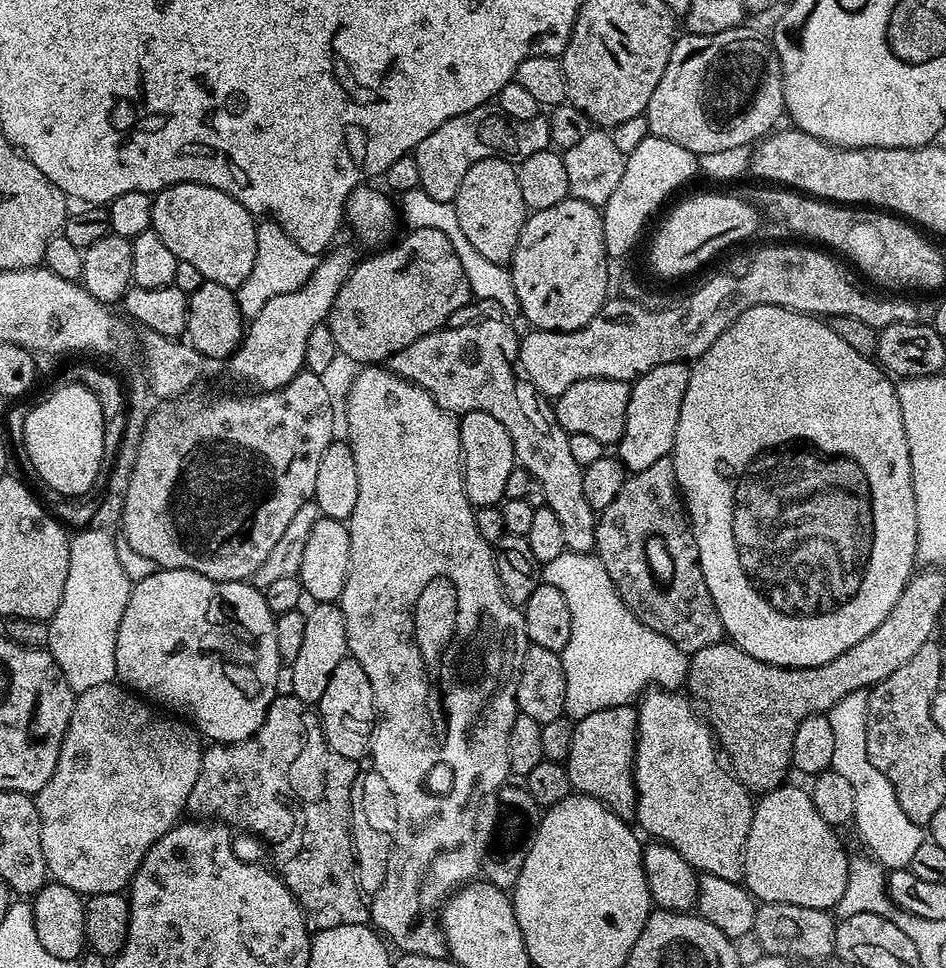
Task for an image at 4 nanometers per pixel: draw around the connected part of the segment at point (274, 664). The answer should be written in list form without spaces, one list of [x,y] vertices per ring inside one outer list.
[[[165,568],[150,574],[150,578],[142,578],[132,585],[132,593],[126,602],[126,610],[122,610],[122,622],[118,626],[118,638],[114,646],[114,662],[116,675],[133,693],[179,714],[185,721],[190,722],[201,737],[218,744],[237,744],[240,740],[249,740],[250,737],[262,726],[268,713],[268,707],[278,695],[276,687],[280,684],[280,667],[282,661],[278,650],[278,634],[276,633],[276,616],[266,606],[263,591],[256,588],[251,582],[243,580],[211,580],[194,570],[178,570]]]

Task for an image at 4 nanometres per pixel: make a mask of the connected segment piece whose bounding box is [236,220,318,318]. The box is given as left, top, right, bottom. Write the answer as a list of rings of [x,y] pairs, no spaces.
[[[261,221],[256,227],[256,237],[258,250],[255,254],[254,268],[246,282],[236,290],[240,312],[246,318],[256,316],[270,298],[299,289],[318,263],[317,257],[306,254],[280,226],[272,221]]]

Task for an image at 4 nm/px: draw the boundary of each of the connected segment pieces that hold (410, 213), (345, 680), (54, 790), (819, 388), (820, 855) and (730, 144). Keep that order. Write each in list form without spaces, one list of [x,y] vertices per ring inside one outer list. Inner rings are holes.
[[[415,188],[399,197],[398,208],[402,213],[403,223],[405,220],[409,229],[433,228],[442,230],[442,234],[446,234],[446,238],[450,238],[450,246],[454,246],[454,250],[458,254],[458,262],[462,262],[462,270],[466,270],[466,282],[477,301],[479,299],[493,300],[505,312],[501,313],[508,318],[512,318],[512,315],[515,317],[519,313],[520,303],[514,294],[511,271],[503,264],[490,262],[490,258],[478,254],[478,250],[474,250],[474,246],[470,246],[466,233],[462,231],[462,225],[458,223],[458,214],[452,204],[438,202],[438,198],[430,198],[430,194],[426,194],[420,188]]]
[[[351,654],[338,662],[334,674],[330,674],[330,683],[318,702],[320,725],[324,731],[326,742],[342,758],[350,758],[357,762],[367,757],[372,737],[376,730],[376,699],[374,686],[370,686],[370,678],[366,678],[366,670]]]
[[[113,682],[94,686],[90,690],[76,696],[76,705],[70,718],[70,726],[64,735],[64,741],[58,754],[58,766],[54,766],[54,774],[42,790],[35,793],[36,809],[40,815],[40,833],[42,834],[42,854],[46,858],[48,875],[55,883],[70,886],[70,890],[79,892],[81,896],[97,896],[111,892],[123,893],[131,885],[132,877],[136,875],[144,855],[162,839],[170,829],[175,828],[180,816],[188,808],[188,799],[198,782],[198,770],[204,757],[204,748],[199,735],[183,719],[173,718],[163,711],[157,710],[151,703],[145,702],[139,695],[133,694],[127,687]]]
[[[767,304],[766,306],[754,306],[748,308],[736,319],[736,321],[726,329],[720,337],[701,354],[700,359],[695,361],[690,368],[690,386],[686,386],[686,398],[682,398],[682,414],[678,418],[678,430],[676,431],[676,441],[671,450],[671,458],[676,471],[676,483],[682,493],[682,499],[686,505],[686,515],[692,526],[692,536],[698,546],[698,558],[702,566],[702,578],[706,578],[706,590],[710,590],[710,598],[714,598],[714,606],[718,610],[718,618],[722,622],[727,639],[746,650],[754,658],[758,658],[767,664],[782,666],[783,668],[820,668],[826,662],[838,658],[850,646],[862,642],[894,610],[902,590],[907,586],[908,581],[914,575],[917,567],[916,543],[918,542],[918,518],[916,517],[916,499],[914,498],[914,482],[912,481],[912,471],[910,470],[910,450],[906,442],[906,426],[902,418],[902,406],[898,402],[896,384],[893,377],[880,367],[875,359],[858,354],[847,342],[842,342],[841,338],[835,334],[827,322],[815,316],[809,316],[806,312],[795,312],[782,306]]]
[[[781,786],[775,788],[773,792],[765,792],[755,801],[752,810],[752,821],[750,822],[750,834],[746,838],[746,850],[744,851],[744,874],[743,883],[746,885],[749,893],[757,901],[769,904],[770,902],[786,902],[794,906],[810,906],[811,908],[822,908],[825,910],[835,909],[836,903],[842,898],[842,890],[846,890],[846,878],[850,871],[850,859],[844,853],[844,848],[840,845],[837,829],[832,828],[826,822],[822,822],[822,818],[818,815],[818,810],[814,810],[814,802],[811,795],[807,791],[804,792],[800,788],[788,788],[789,786]]]
[[[747,27],[731,28],[722,34],[694,36],[684,34],[672,45],[670,62],[654,94],[650,94],[647,118],[651,135],[678,142],[697,157],[744,145],[752,146],[777,127],[784,111],[784,83],[780,73],[780,59],[767,39],[747,32]]]

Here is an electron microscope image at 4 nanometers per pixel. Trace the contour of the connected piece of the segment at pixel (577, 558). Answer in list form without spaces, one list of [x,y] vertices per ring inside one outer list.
[[[566,550],[558,554],[558,558],[543,565],[542,580],[543,583],[562,590],[566,598],[566,606],[570,606],[570,642],[566,642],[560,657],[562,666],[566,670],[564,711],[572,717],[573,721],[582,719],[586,714],[594,714],[598,710],[632,704],[649,686],[676,690],[687,681],[689,657],[678,645],[670,642],[670,638],[650,630],[650,626],[643,624],[625,606],[624,599],[618,594],[610,574],[606,574],[604,563],[599,556]]]

